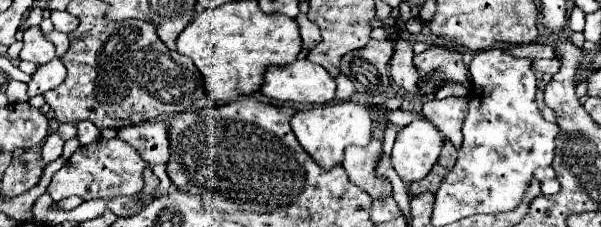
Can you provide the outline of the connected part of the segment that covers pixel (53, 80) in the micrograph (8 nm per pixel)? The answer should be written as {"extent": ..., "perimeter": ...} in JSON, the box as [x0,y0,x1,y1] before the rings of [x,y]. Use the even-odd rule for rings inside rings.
{"extent":[28,57,66,97],"perimeter":[[[54,57],[50,63],[44,63],[36,69],[36,73],[32,75],[32,79],[28,83],[28,95],[34,97],[40,93],[46,93],[46,91],[58,87],[64,79],[66,79],[66,67],[58,57]]]}

